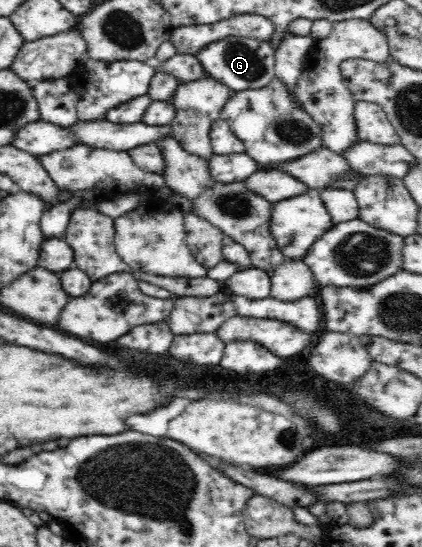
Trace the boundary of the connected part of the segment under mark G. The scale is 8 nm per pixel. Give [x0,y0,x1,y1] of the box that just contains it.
[195,36,275,91]

